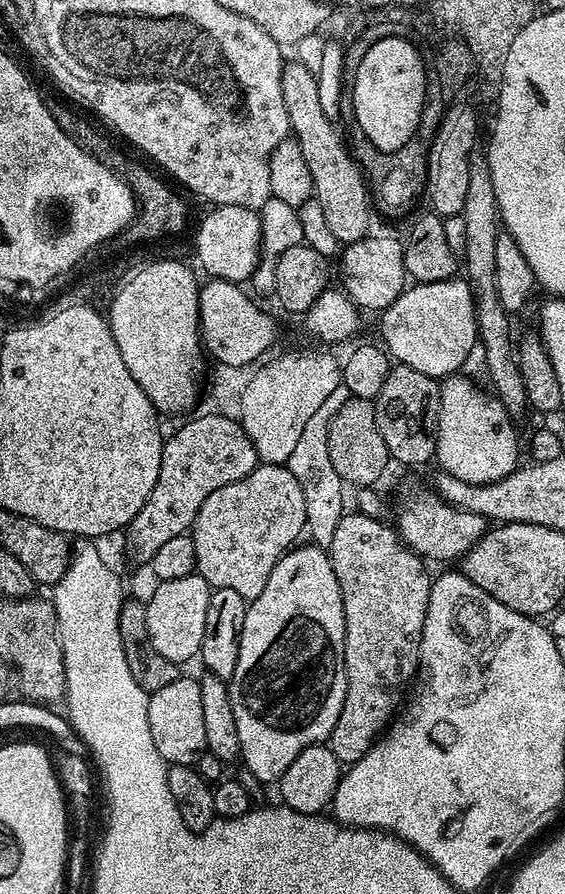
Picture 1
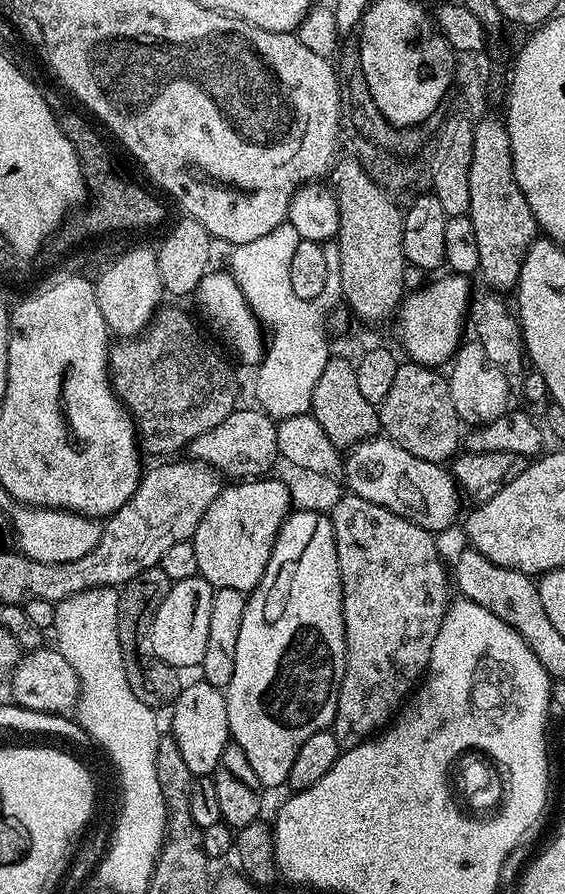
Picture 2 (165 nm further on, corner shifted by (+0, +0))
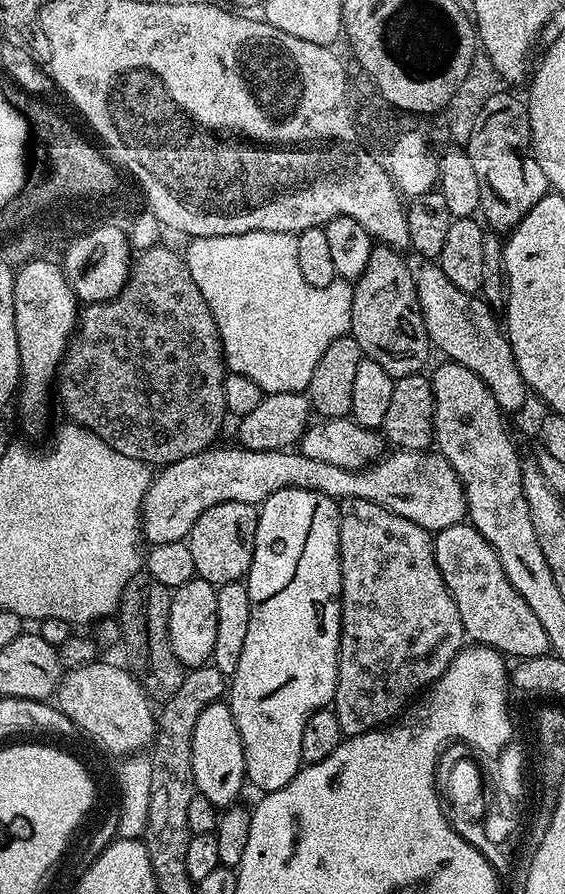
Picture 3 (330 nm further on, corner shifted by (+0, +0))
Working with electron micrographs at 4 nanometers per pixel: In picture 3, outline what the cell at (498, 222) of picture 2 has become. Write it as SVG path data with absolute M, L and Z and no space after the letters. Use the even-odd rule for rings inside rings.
M499 90L478 111L474 118L474 128L470 131L468 157L475 165L475 174L478 174L478 190L480 191L480 211L483 223L497 234L507 234L534 210L534 206L544 196L549 195L548 179L542 174L542 166L538 166L536 155L532 149L532 131L530 130L530 114L527 103L516 96L511 96L505 90Z

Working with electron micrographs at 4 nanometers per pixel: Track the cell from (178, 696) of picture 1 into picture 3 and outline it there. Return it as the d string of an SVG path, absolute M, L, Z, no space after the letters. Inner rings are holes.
M217 702L206 706L194 722L192 735L192 773L199 795L210 798L218 810L231 808L237 803L240 791L246 788L246 762L242 738L234 722L234 714L227 703Z

